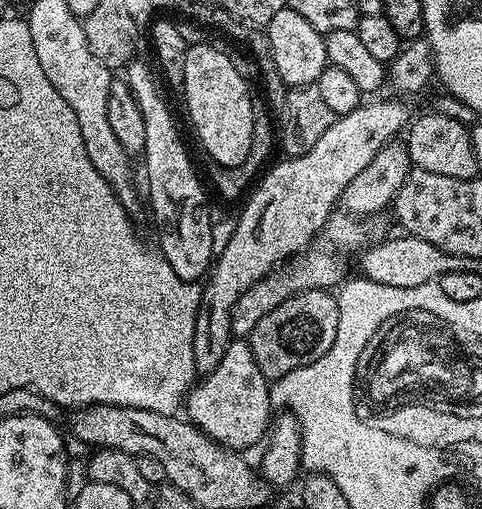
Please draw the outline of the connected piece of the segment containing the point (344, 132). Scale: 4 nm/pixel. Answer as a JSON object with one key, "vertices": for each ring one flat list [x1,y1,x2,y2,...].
{"vertices":[[399,97,391,98,395,99,389,100,388,103,364,101,357,109,353,109,353,113,338,116,335,123,329,125,329,129,325,129,325,137,320,137,317,145,309,149,309,153,301,153,301,157,280,158,280,163,271,172,268,170,254,184,253,190,242,204,244,205,243,212,240,213,239,220,235,223,235,232,228,237,224,247,222,244,201,287,203,296,199,302,199,312,193,329,193,361,196,372,200,376,205,376,213,369,217,369,221,357,225,357,227,346,233,338,231,314,233,305,237,305,237,297,241,297,245,289,257,285,257,281,270,275,284,261,308,250,316,242,315,234,326,225,331,210,336,210,341,193,345,193,345,185,349,185,349,181,353,181,353,177,357,177,357,173,361,173,361,169,365,169,365,165,369,165,369,161,377,157,377,153,385,144,392,142,398,136,395,134,399,130,400,134,412,122,413,114,411,115,410,109,403,104,406,102]]}

